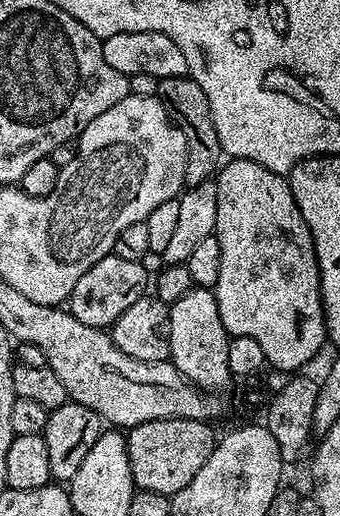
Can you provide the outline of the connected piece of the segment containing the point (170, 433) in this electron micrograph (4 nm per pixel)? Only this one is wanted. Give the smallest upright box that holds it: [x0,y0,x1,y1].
[127,418,215,498]

